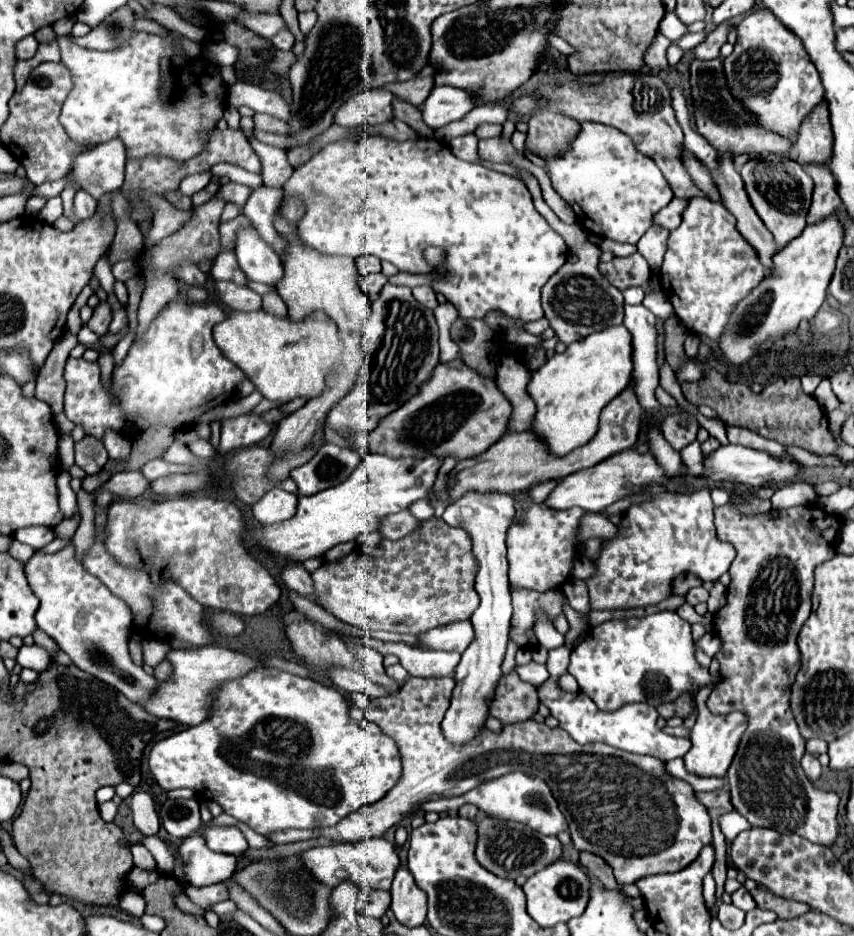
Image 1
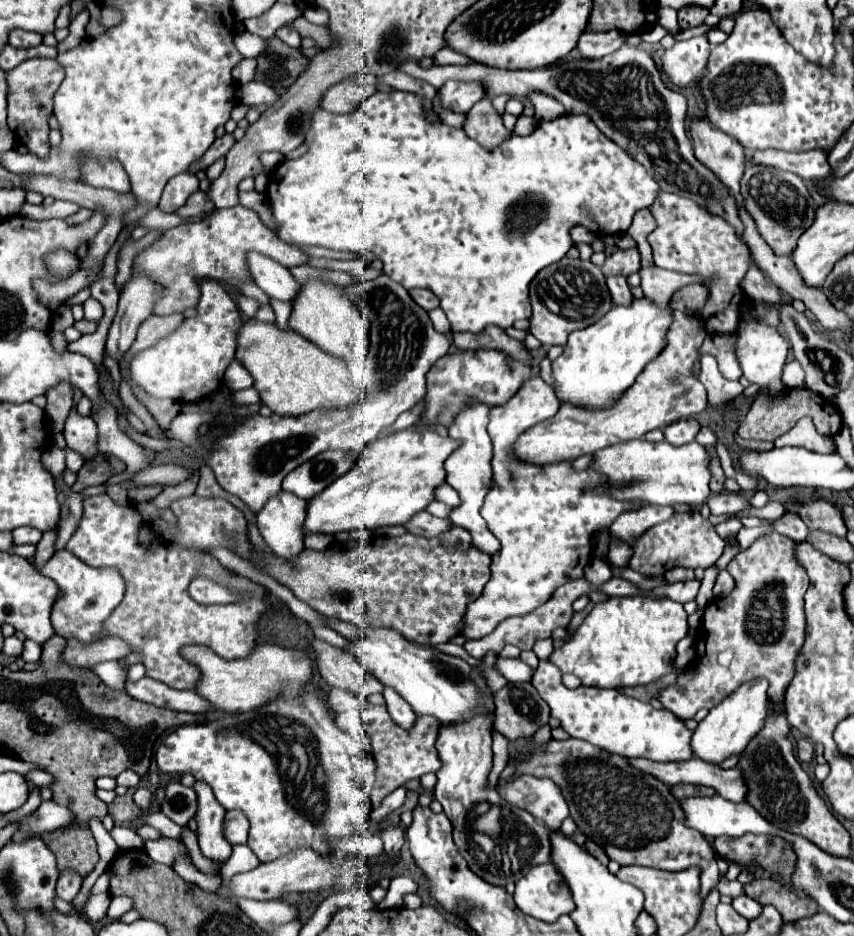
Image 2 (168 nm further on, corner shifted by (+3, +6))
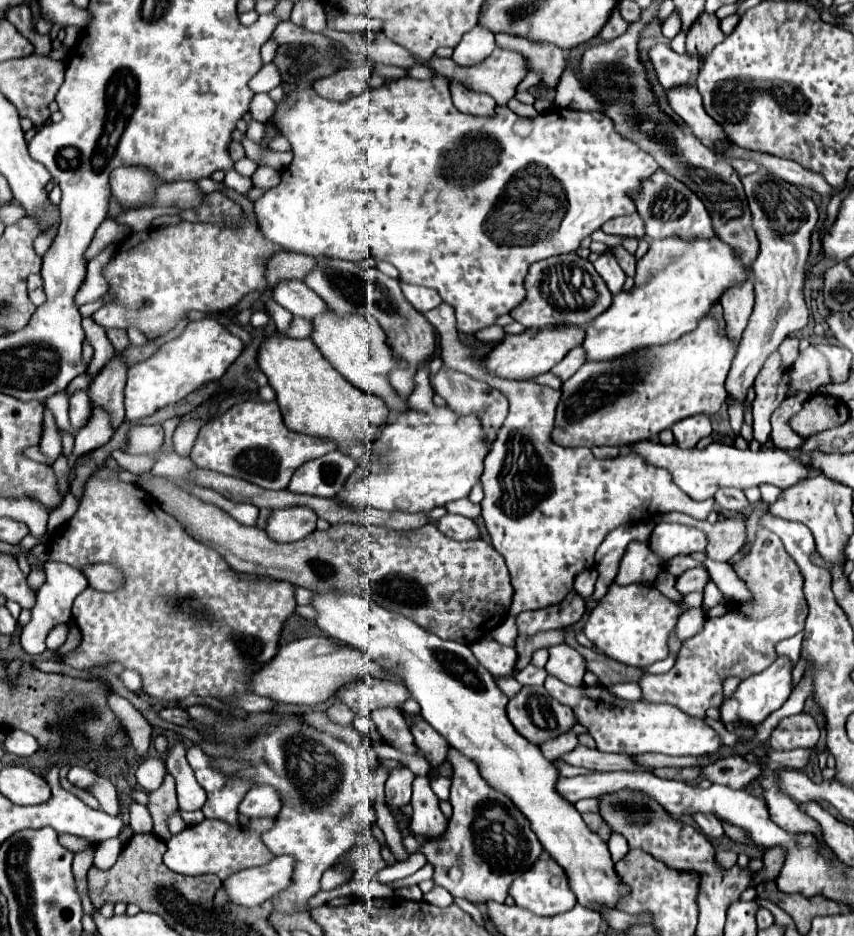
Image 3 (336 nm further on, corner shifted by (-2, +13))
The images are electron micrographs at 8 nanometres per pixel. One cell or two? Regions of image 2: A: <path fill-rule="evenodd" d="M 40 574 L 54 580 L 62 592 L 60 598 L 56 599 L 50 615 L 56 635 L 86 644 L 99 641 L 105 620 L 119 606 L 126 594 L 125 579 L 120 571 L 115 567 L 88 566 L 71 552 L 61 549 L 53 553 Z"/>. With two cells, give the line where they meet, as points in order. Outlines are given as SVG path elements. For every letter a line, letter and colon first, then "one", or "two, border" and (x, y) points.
A: one

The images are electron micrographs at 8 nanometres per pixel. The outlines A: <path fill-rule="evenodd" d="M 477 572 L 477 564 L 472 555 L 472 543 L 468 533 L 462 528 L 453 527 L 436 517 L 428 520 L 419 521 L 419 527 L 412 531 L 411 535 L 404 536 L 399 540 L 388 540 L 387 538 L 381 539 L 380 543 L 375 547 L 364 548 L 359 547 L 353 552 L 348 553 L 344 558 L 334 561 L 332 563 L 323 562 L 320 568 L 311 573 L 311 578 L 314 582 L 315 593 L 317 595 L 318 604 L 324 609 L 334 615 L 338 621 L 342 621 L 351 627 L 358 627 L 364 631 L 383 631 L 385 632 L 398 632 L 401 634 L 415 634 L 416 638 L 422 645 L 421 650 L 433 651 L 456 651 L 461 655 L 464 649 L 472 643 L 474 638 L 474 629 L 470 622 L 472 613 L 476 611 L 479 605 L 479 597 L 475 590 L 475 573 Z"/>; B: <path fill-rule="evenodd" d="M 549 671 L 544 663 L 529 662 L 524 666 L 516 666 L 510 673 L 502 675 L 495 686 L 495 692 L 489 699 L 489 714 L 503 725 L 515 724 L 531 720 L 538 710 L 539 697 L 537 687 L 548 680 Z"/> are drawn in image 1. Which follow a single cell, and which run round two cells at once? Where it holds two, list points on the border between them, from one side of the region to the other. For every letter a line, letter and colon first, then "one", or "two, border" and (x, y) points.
A: two, border (468, 619), (445, 623), (442, 626), (430, 628), (416, 635)
B: two, border (515, 669), (515, 672), (522, 679), (536, 687)

